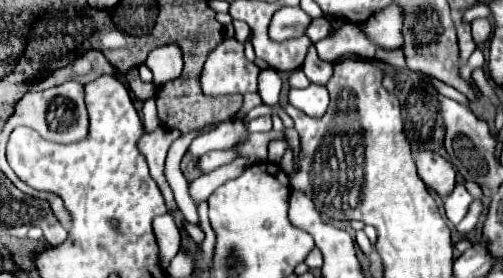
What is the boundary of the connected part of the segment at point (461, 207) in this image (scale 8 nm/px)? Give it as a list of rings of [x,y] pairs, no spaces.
[[[460,183],[456,184],[454,191],[444,199],[446,217],[450,219],[454,225],[458,225],[458,223],[464,219],[464,215],[468,213],[470,203],[472,203],[472,197],[470,197],[470,193],[466,191],[466,187],[460,185]]]

